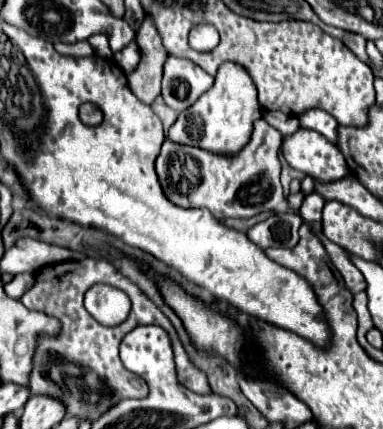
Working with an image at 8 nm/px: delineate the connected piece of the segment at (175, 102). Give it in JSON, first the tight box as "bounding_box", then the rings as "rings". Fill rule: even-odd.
{"bounding_box":[162,57,214,111],"rings":[[[168,57],[164,63],[162,77],[162,99],[174,111],[186,111],[208,87],[212,87],[214,77],[208,77],[204,69],[196,63],[180,57]]]}

